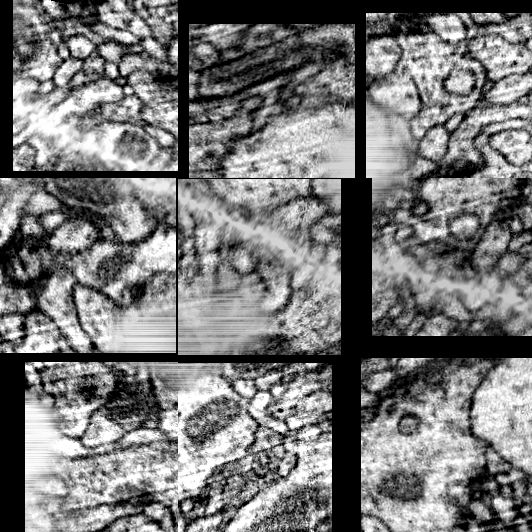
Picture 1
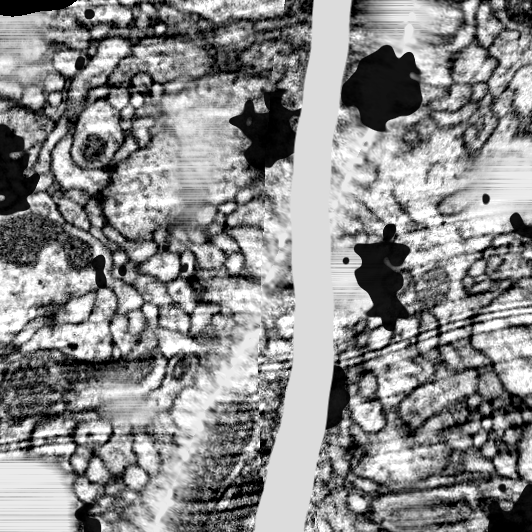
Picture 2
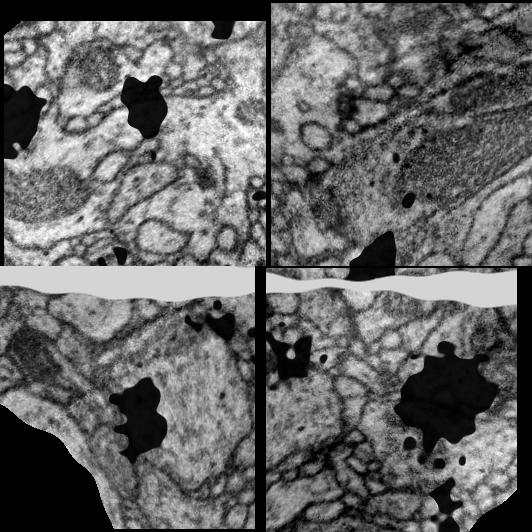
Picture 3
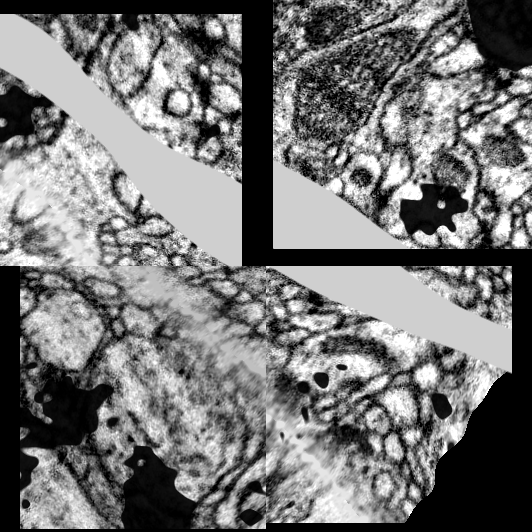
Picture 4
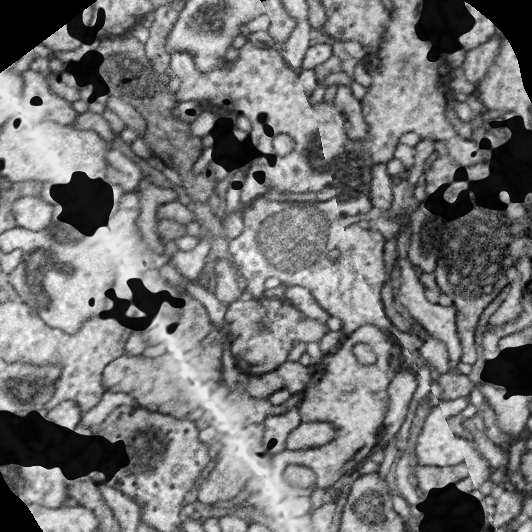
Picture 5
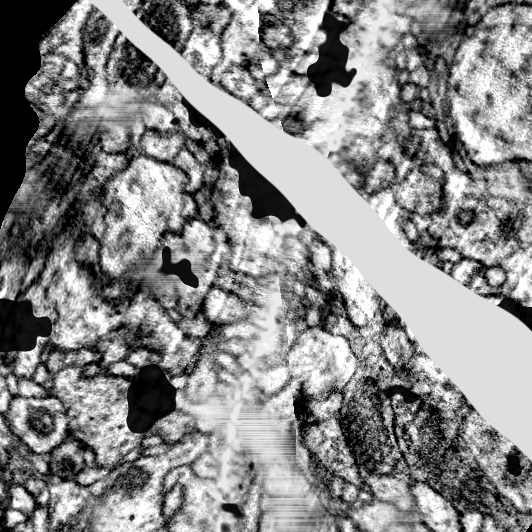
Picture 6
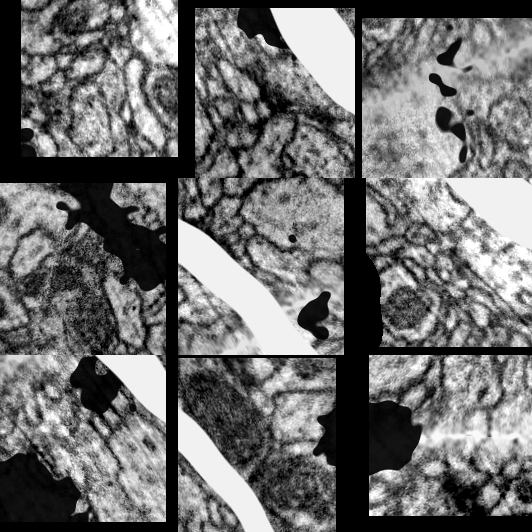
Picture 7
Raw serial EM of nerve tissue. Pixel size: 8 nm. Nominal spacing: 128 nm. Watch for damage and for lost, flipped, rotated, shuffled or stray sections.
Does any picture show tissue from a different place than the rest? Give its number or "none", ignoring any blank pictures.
5

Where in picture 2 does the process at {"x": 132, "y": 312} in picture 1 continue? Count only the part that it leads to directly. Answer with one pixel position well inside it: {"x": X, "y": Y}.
{"x": 119, "y": 325}

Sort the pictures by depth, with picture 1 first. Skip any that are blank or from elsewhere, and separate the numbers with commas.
1, 7, 6, 2, 3, 4

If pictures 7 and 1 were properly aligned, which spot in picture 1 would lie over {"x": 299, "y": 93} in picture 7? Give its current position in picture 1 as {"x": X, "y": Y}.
{"x": 151, "y": 485}

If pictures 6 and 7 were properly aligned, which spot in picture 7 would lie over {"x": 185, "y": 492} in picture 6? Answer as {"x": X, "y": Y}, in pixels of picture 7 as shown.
{"x": 294, "y": 421}

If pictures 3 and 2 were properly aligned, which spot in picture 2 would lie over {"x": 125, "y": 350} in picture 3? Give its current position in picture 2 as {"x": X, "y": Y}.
{"x": 299, "y": 73}

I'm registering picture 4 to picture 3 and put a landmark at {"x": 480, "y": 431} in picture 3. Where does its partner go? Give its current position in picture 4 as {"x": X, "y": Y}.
{"x": 451, "y": 276}

